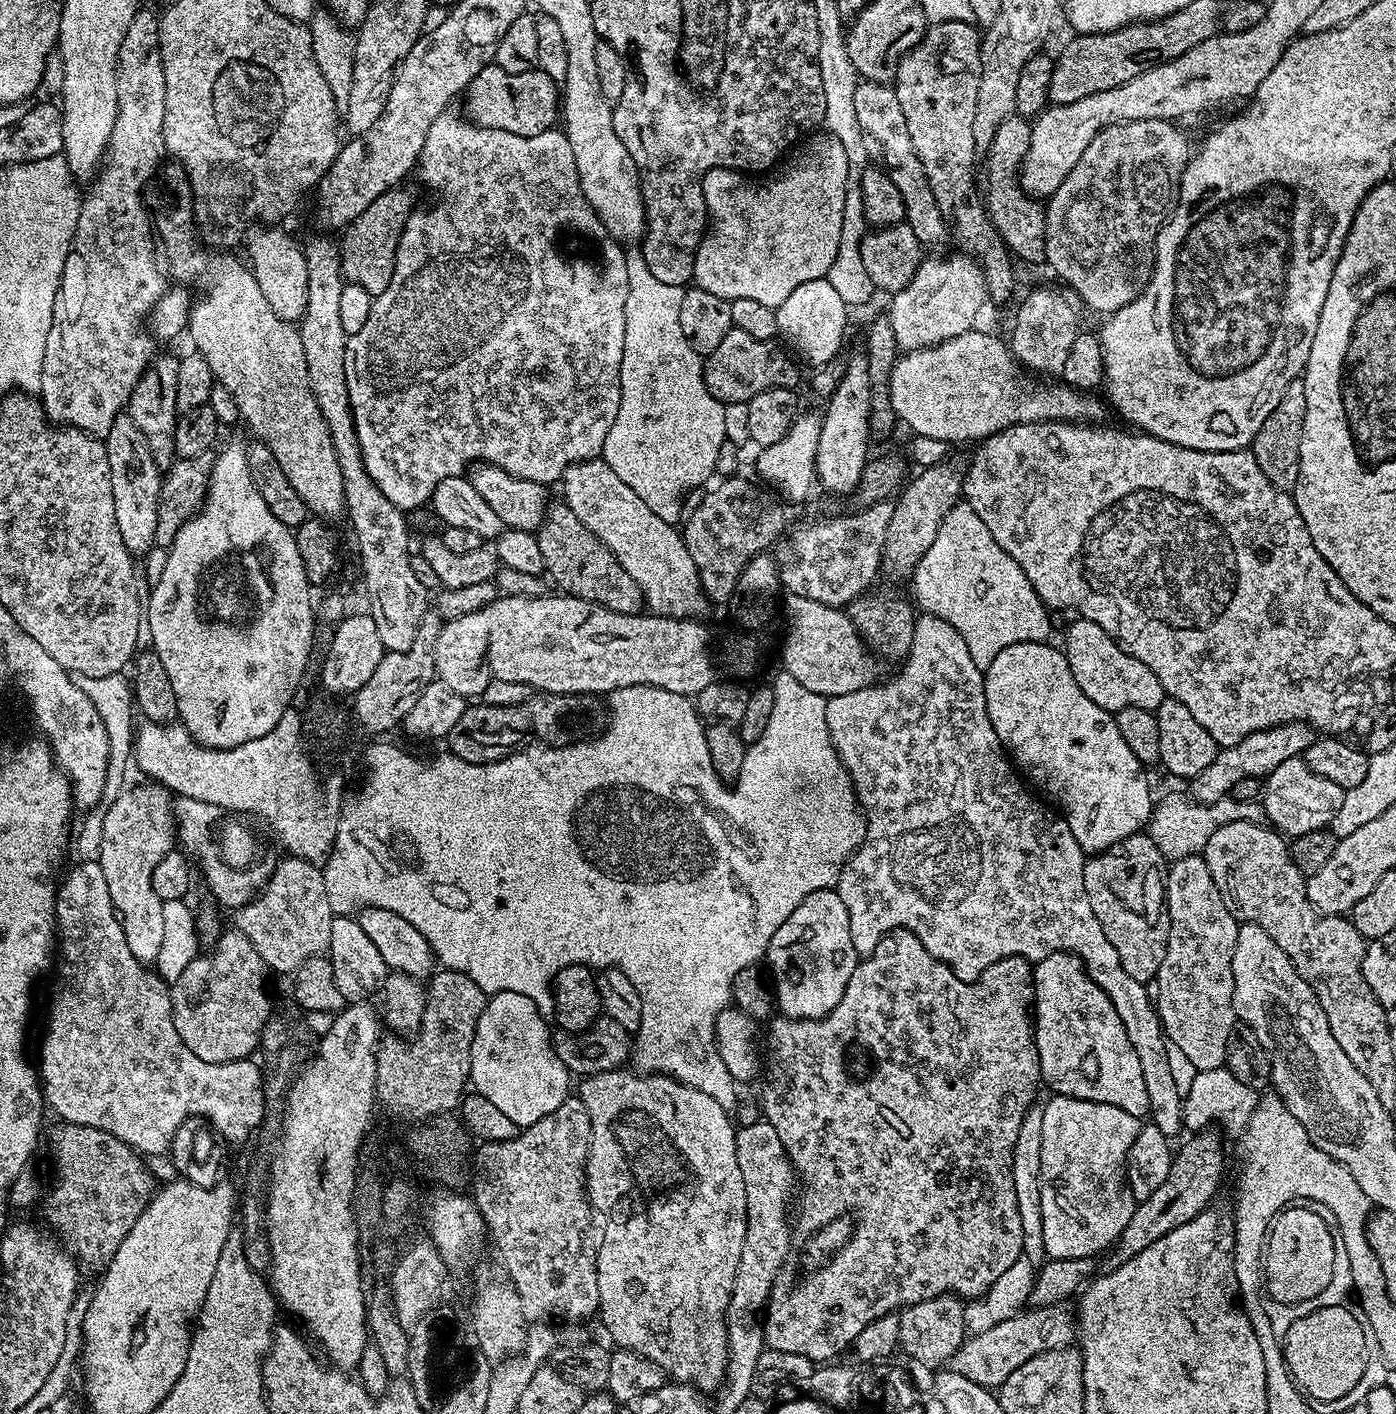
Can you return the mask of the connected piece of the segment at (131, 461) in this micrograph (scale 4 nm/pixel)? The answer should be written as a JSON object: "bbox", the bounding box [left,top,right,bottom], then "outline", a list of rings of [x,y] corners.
{"bbox":[103,414,162,558],"outline":[[[126,414],[120,415],[112,423],[103,441],[106,454],[110,458],[110,490],[114,490],[114,519],[117,520],[118,530],[122,533],[122,542],[126,542],[126,550],[131,552],[133,557],[144,558],[148,551],[156,546],[162,470],[154,462],[154,454],[150,454],[150,446],[146,446],[142,430],[138,430],[138,426],[134,426],[134,422]]]}

